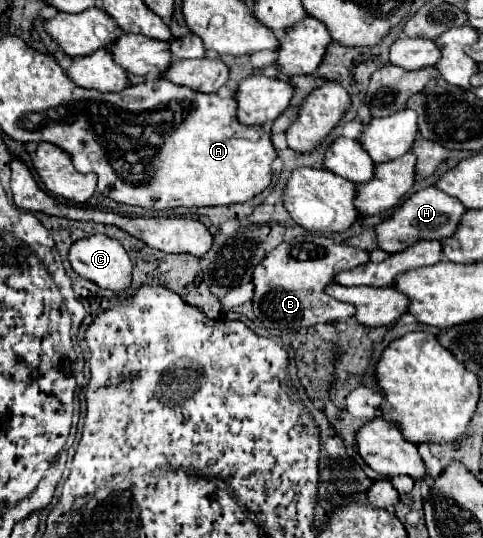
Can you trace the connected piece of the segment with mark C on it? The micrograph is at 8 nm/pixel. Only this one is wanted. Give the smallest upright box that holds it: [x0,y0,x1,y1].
[67,234,133,292]

